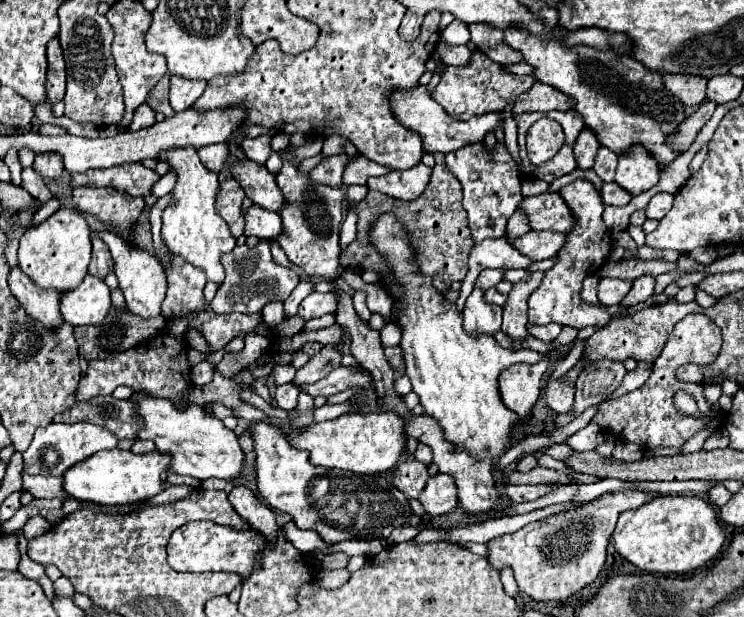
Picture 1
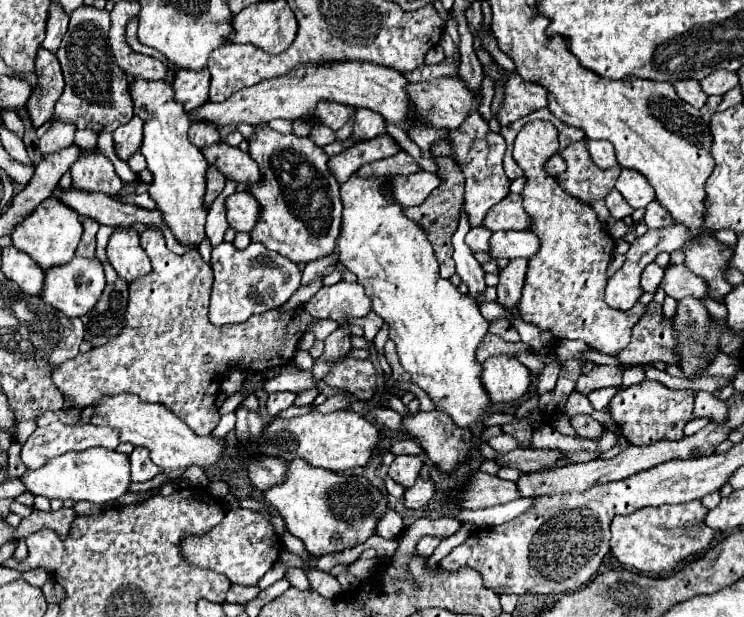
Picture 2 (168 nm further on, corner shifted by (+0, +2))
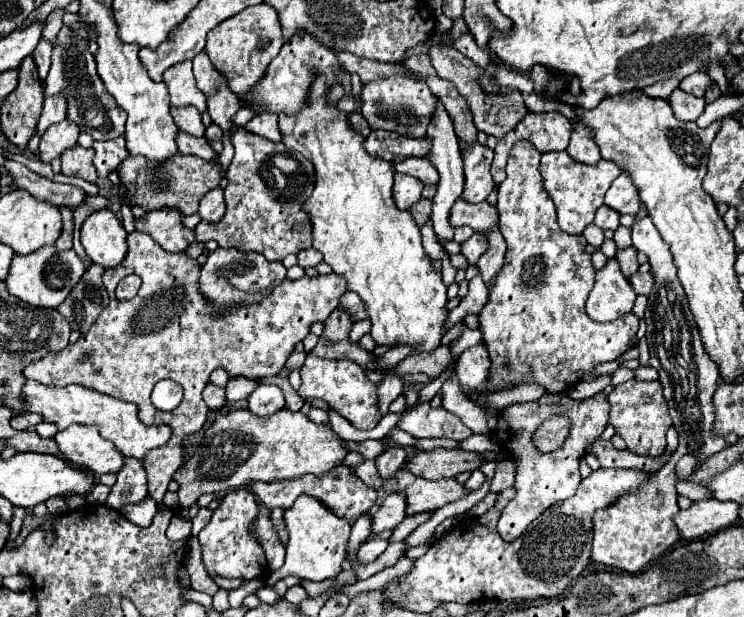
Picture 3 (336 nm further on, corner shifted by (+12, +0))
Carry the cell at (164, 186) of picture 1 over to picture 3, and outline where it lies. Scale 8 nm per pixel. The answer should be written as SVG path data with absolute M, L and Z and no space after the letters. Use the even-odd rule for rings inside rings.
M88 195L82 204L78 204L78 206L74 208L74 250L76 250L76 254L82 258L82 262L84 262L86 266L90 266L92 260L86 256L86 252L84 252L82 244L80 244L80 224L84 222L84 216L88 216L96 210L106 208L108 202L108 199L104 196Z

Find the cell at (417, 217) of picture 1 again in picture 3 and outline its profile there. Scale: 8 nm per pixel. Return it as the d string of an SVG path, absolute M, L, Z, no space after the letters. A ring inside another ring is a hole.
M424 198L418 200L418 202L410 208L410 212L412 212L416 224L422 226L422 224L428 222L428 218L430 218L430 212L432 212L432 200L424 200Z

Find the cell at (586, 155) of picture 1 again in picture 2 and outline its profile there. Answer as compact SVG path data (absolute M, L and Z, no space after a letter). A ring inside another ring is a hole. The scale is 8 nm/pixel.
M584 140L570 144L560 154L564 156L568 168L564 174L558 176L558 182L568 194L590 204L598 198L604 198L614 188L614 182L620 174L620 166L610 170L600 170L592 162Z

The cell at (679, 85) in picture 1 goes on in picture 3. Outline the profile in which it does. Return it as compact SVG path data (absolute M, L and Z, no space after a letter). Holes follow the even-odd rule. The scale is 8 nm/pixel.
M678 88L670 94L670 106L674 110L674 116L678 120L684 120L684 122L696 122L696 118L704 112L704 98L696 98L696 96L690 96L686 92L680 92Z

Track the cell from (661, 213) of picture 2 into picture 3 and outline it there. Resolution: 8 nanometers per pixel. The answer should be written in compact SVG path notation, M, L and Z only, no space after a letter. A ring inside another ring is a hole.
M650 216L640 218L632 226L632 246L638 252L644 252L650 262L650 272L654 276L654 288L648 294L646 308L646 340L650 350L650 366L658 370L660 384L664 390L664 398L668 402L668 410L678 432L678 438L686 442L686 450L698 456L696 468L704 464L706 458L728 448L724 436L714 436L714 392L718 390L718 368L704 352L700 334L696 330L696 322L692 320L692 312L688 308L688 300L684 296L682 284L676 276L676 266L672 262L672 254Z

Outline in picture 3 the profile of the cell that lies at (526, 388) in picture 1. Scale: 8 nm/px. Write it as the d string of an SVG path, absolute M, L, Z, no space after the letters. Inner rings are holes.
M482 344L464 350L456 360L456 376L466 390L482 390L490 378L490 360Z

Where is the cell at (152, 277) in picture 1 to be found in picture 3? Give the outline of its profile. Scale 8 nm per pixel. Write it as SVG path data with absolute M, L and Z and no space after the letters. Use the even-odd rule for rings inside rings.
M108 208L90 214L80 230L80 240L86 254L94 264L100 264L102 268L120 264L128 248L126 236L128 232L124 230L122 222Z

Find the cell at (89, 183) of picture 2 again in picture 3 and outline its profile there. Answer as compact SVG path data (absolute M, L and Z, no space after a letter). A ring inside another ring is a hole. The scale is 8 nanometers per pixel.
M72 146L60 156L62 160L62 174L64 176L78 176L88 182L96 182L96 170L92 164L92 148L82 148L82 146Z

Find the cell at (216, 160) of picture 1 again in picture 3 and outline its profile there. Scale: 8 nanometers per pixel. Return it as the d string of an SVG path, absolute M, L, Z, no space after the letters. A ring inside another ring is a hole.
M170 106L170 114L180 130L192 136L204 136L206 128L200 120L200 112L192 106Z

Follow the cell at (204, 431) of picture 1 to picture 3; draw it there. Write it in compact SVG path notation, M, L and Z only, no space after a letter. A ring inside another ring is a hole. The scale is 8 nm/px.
M26 380L24 388L22 388L22 394L20 394L20 400L26 402L28 412L38 412L44 422L56 424L58 430L64 430L70 424L92 424L92 426L96 426L100 436L114 442L114 446L124 456L130 456L130 458L144 458L150 448L164 446L170 440L170 434L172 434L172 430L164 424L160 424L160 426L140 424L134 404L120 402L116 398L92 392L90 388L76 386L76 384L56 388L56 386L44 386L44 384Z

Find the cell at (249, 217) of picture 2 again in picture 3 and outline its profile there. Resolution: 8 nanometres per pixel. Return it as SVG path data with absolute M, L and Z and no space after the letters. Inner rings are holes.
M218 186L214 190L210 190L208 194L204 194L204 198L200 200L200 216L206 222L214 222L220 220L226 212L226 204L224 204L224 190Z

